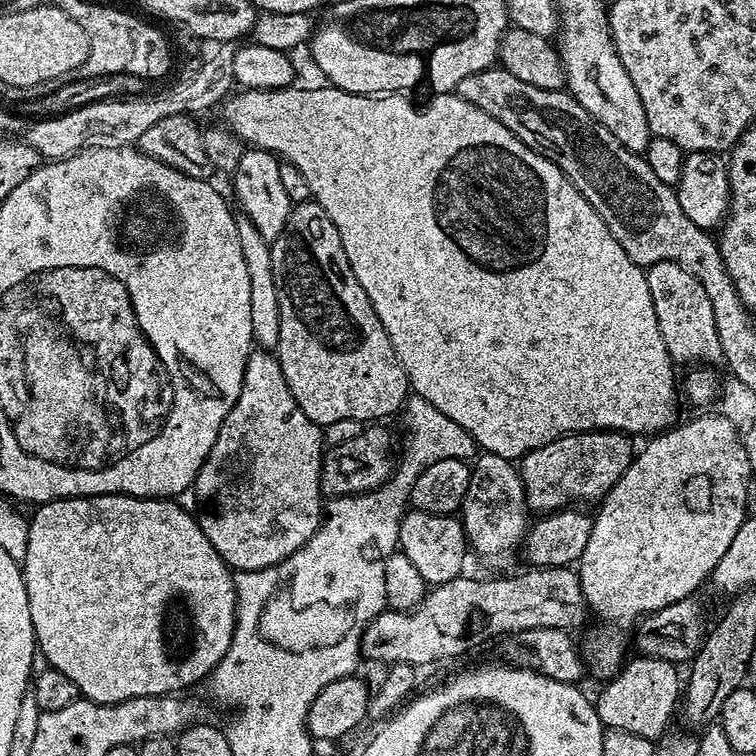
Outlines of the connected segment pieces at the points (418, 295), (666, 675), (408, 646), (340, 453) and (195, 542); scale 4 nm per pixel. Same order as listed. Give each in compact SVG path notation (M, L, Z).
M289 86L274 90L245 88L229 95L224 100L222 104L222 109L224 109L223 123L231 128L232 133L238 139L243 140L245 145L261 148L275 154L281 161L295 164L296 169L302 174L302 178L306 178L306 186L310 186L312 191L311 199L320 204L322 210L326 210L326 214L330 214L330 222L334 222L334 226L338 230L338 238L342 238L342 250L346 250L350 270L354 270L354 278L358 278L358 286L362 286L362 290L366 290L366 298L370 298L370 306L374 306L374 314L378 314L378 322L382 322L382 326L398 354L398 362L402 362L402 366L406 370L411 391L415 395L430 402L430 406L438 406L438 410L442 410L442 414L446 414L446 418L450 418L450 422L458 422L458 426L462 426L462 430L466 430L466 434L470 434L474 438L474 442L484 452L493 452L495 456L501 456L513 462L519 461L520 457L527 454L531 448L546 446L546 442L554 442L560 436L569 436L572 432L610 431L631 434L633 437L644 435L647 437L649 434L659 434L677 423L678 376L676 380L675 372L677 369L674 367L672 355L666 350L666 342L662 342L662 330L658 330L658 318L654 318L654 298L650 298L648 273L641 265L633 262L630 254L626 254L626 250L622 250L622 246L618 246L618 238L614 238L614 234L610 234L610 230L606 226L606 222L602 222L598 210L594 210L594 206L590 206L590 202L586 202L586 198L582 198L579 190L568 181L566 174L562 174L562 170L558 170L558 166L554 166L554 162L550 162L542 154L530 150L530 146L526 146L515 134L506 130L506 126L502 126L502 122L490 118L490 114L478 110L478 106L470 106L470 102L466 102L455 94L433 95L431 97L433 100L425 108L415 108L407 100L409 97L404 94L356 96L352 92L343 92L340 88L323 87L296 89L296 86Z
M637 655L636 660L629 659L627 663L621 667L619 674L612 677L603 685L604 688L597 696L594 696L596 705L596 713L605 729L622 730L630 734L638 734L642 738L656 742L669 729L668 722L672 718L674 708L682 698L682 676L678 673L677 665L671 664L669 660L662 658L654 658L653 656Z
M571 567L534 568L508 576L505 580L475 580L469 574L455 576L450 582L435 585L425 595L424 603L406 612L385 610L373 618L364 632L362 652L372 660L384 660L390 664L432 664L435 660L448 660L460 656L467 648L476 648L487 640L503 638L513 632L534 630L535 628L563 628L573 630L586 617L584 591L579 575Z
M380 422L369 423L361 427L358 438L331 445L325 451L320 462L321 497L357 496L363 492L373 492L388 479L394 468L394 452L392 456L392 436L384 426Z
M70 496L66 500L51 500L31 513L28 522L26 558L22 562L24 585L30 602L30 622L34 626L36 647L45 656L47 667L61 671L77 687L79 695L95 704L117 704L130 698L180 694L191 684L207 681L230 648L232 631L236 628L236 583L233 569L210 546L210 538L202 534L200 521L189 509L180 507L172 498L147 496Z

